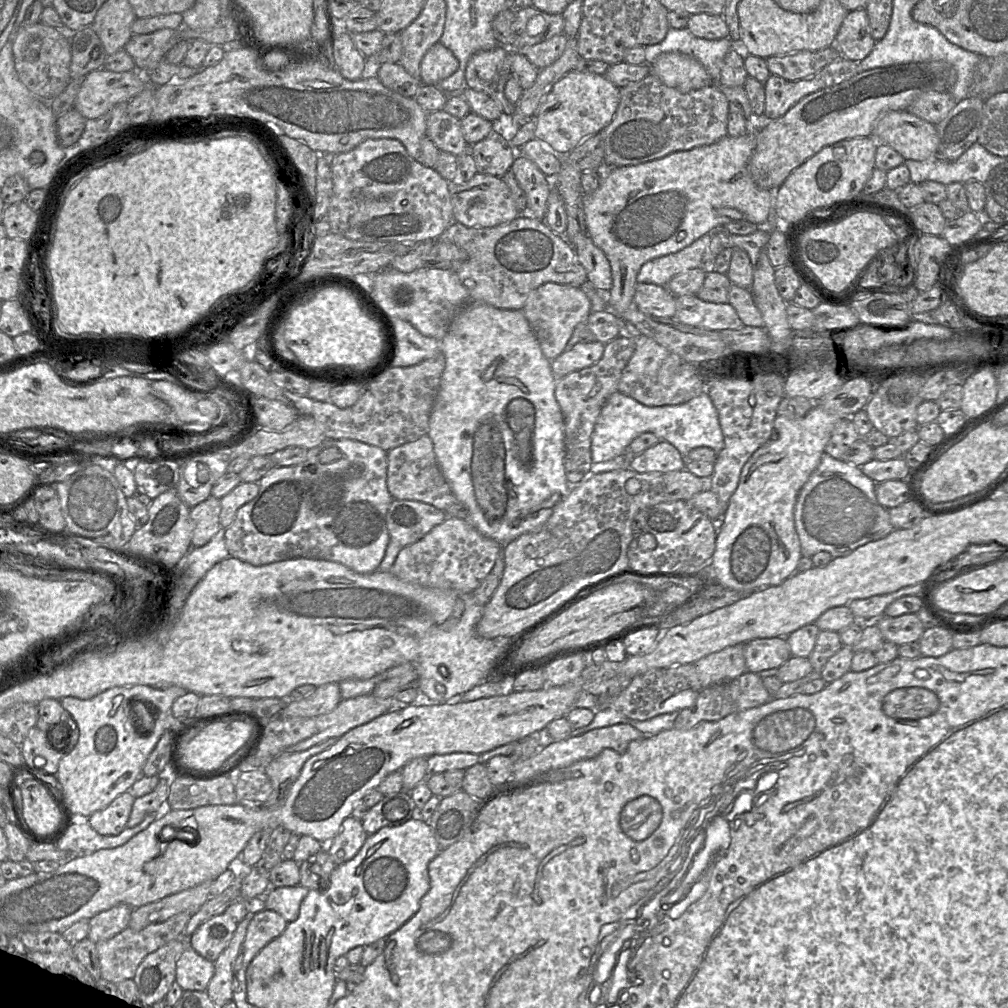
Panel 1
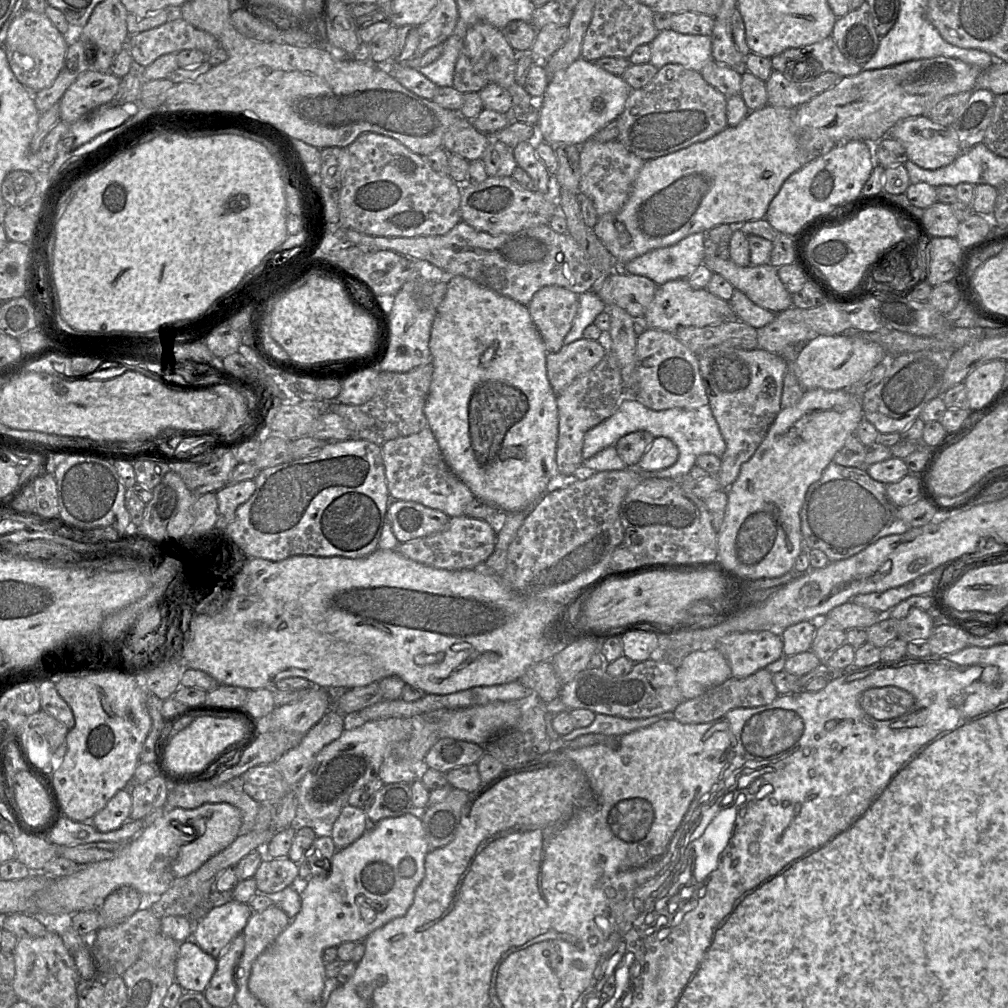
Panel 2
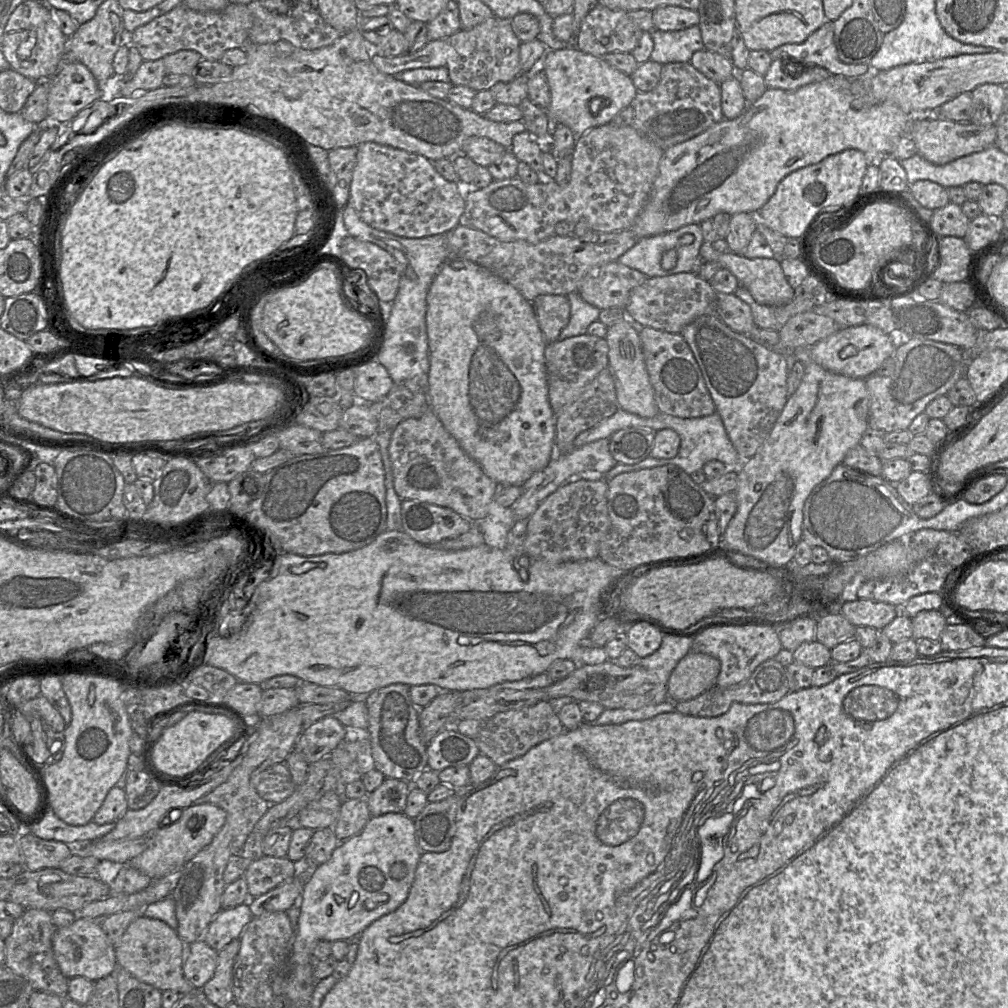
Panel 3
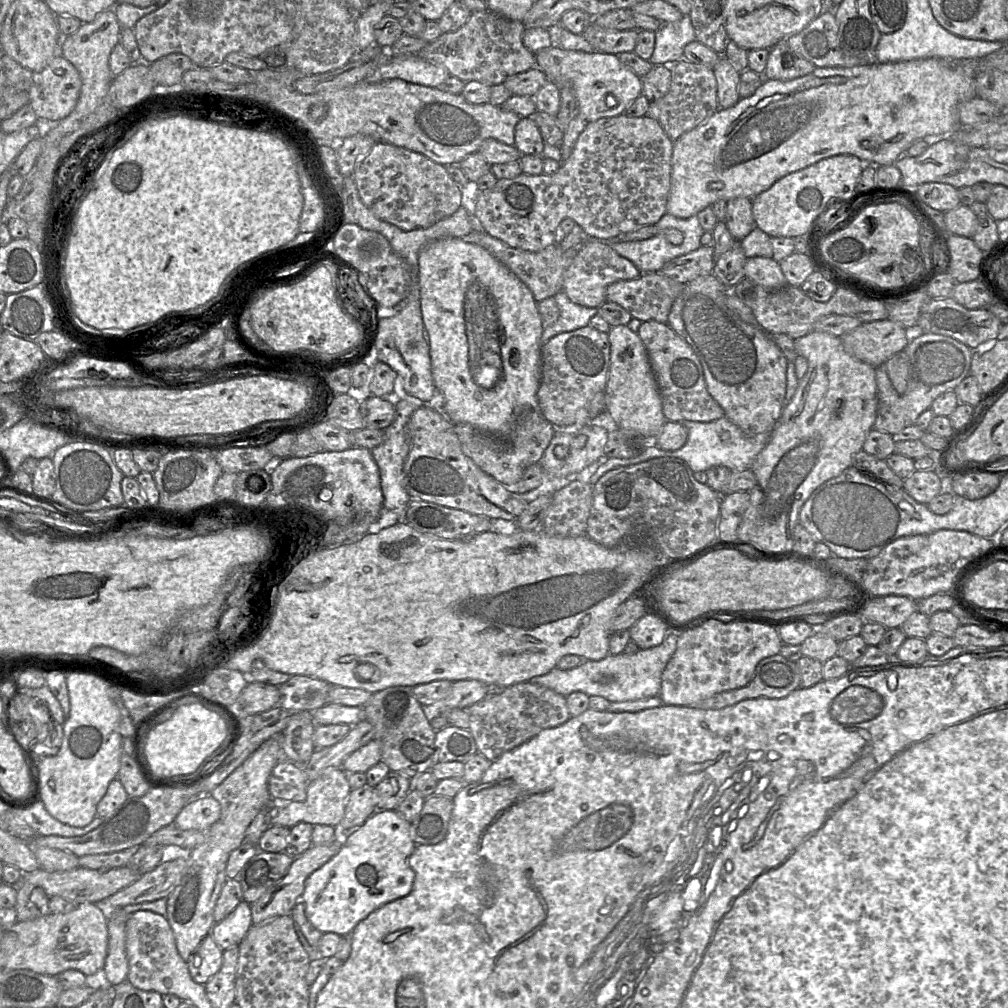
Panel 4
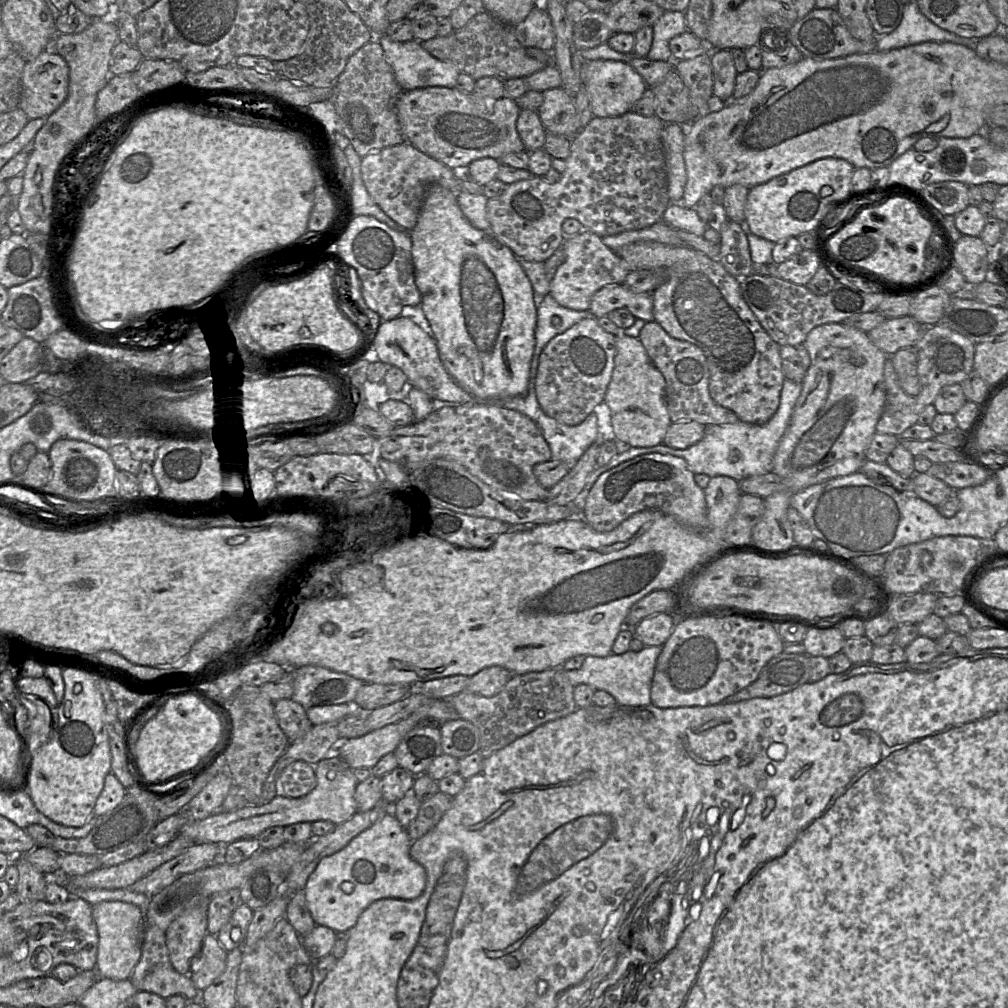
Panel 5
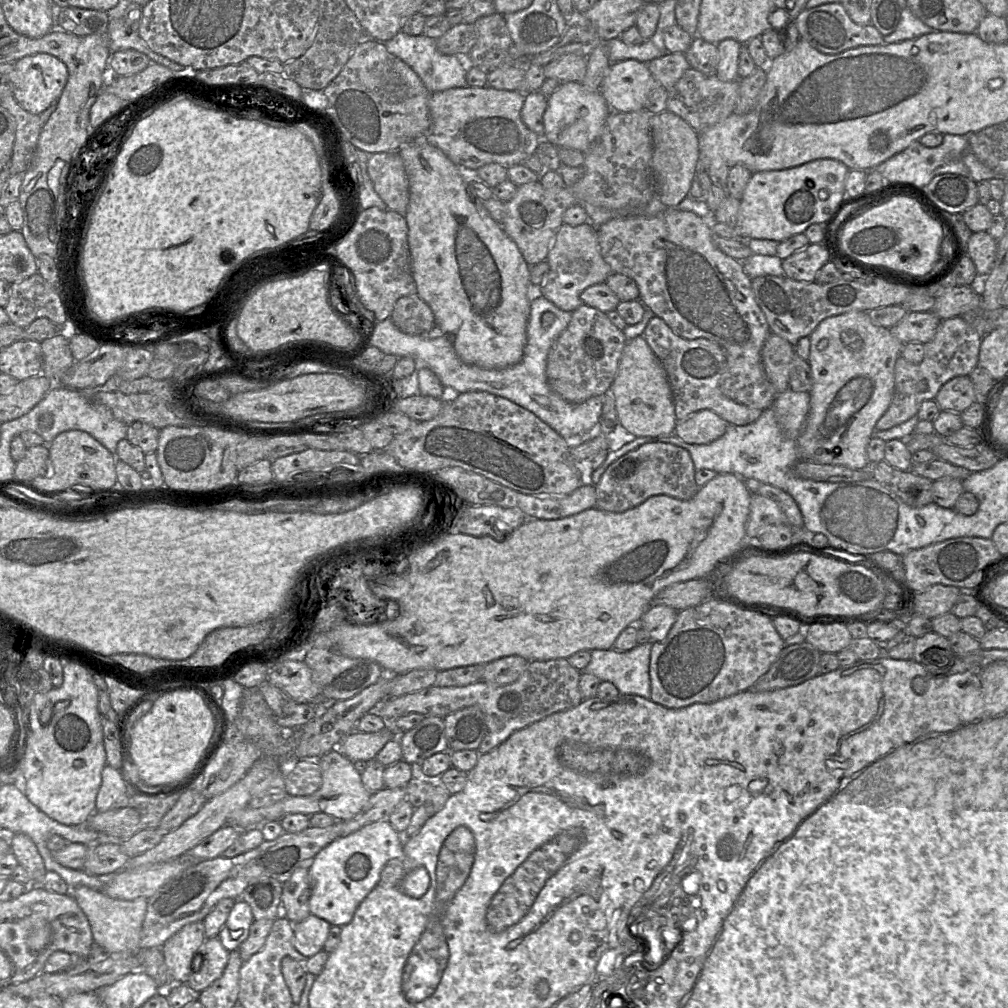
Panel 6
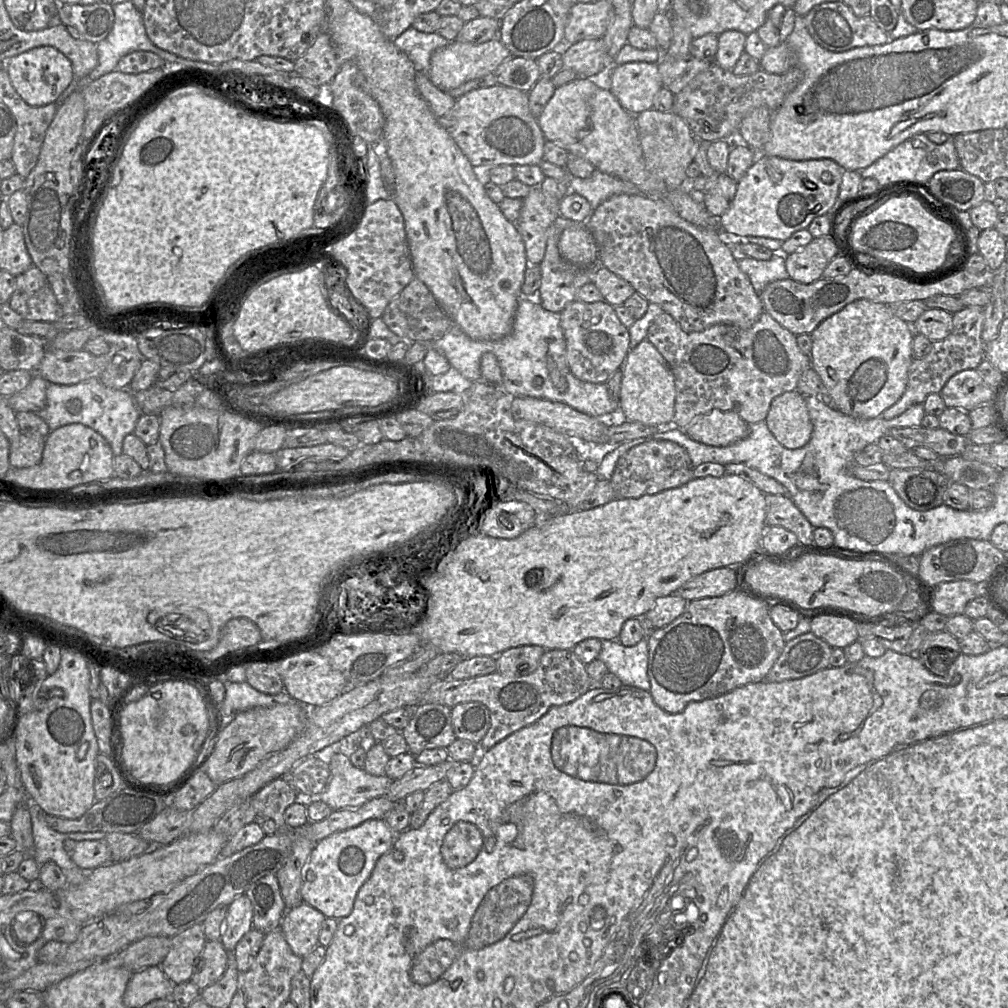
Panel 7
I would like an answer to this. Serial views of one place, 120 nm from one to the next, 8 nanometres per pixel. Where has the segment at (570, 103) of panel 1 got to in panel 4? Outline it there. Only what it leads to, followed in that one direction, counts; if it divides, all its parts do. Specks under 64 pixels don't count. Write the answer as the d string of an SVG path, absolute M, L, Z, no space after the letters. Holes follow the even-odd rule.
M550 46L538 51L535 58L535 67L540 68L549 81L558 86L570 85L573 88L578 102L578 115L587 123L623 114L633 101L642 95L641 78L626 67L617 55Z

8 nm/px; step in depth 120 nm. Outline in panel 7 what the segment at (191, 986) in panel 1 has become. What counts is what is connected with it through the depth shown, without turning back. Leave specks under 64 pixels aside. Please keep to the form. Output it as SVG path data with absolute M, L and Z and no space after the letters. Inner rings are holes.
M207 940L190 981L200 990L217 981L226 969L227 956L219 940Z

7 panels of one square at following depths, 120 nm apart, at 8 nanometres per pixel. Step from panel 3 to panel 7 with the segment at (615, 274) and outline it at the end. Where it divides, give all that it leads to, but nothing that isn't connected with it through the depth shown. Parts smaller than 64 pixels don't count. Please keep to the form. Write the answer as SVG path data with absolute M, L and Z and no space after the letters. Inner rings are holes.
M560 215L557 217L548 231L544 258L539 264L541 270L541 284L539 287L541 306L545 310L553 313L560 313L568 303L576 300L578 290L586 283L591 282L594 270L597 267L595 266L590 268L580 268L566 261L560 255L558 249L559 237L563 230L573 225L584 224L574 222Z

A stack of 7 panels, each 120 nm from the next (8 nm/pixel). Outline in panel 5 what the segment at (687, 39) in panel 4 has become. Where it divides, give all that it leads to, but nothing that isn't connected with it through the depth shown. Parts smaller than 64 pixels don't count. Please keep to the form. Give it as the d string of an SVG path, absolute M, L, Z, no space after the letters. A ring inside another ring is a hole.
M665 10L653 25L653 41L647 57L650 60L672 61L670 40L686 30L684 12Z

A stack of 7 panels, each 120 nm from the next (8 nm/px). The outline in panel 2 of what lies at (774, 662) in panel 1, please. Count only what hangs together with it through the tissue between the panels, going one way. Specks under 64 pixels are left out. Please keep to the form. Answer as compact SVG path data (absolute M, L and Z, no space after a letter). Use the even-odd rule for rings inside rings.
M770 631L734 632L717 642L718 649L728 661L732 677L746 678L783 656L781 636Z

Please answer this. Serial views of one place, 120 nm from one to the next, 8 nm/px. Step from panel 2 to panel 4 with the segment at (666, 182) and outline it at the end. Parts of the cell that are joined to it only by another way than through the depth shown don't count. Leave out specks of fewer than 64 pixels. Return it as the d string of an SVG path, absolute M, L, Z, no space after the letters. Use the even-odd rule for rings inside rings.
M924 58L895 63L873 63L852 68L817 67L812 73L793 80L765 79L755 93L740 100L730 108L720 108L703 124L681 135L675 142L672 154L671 188L666 206L666 213L678 218L696 216L704 208L715 201L730 200L738 197L755 198L768 190L776 181L788 174L802 170L820 160L850 154L862 161L873 161L879 165L892 165L903 156L907 149L918 140L931 139L931 143L953 134L961 126L959 120L959 105L977 97L975 87L975 70L972 64L961 61L950 61L940 58Z

